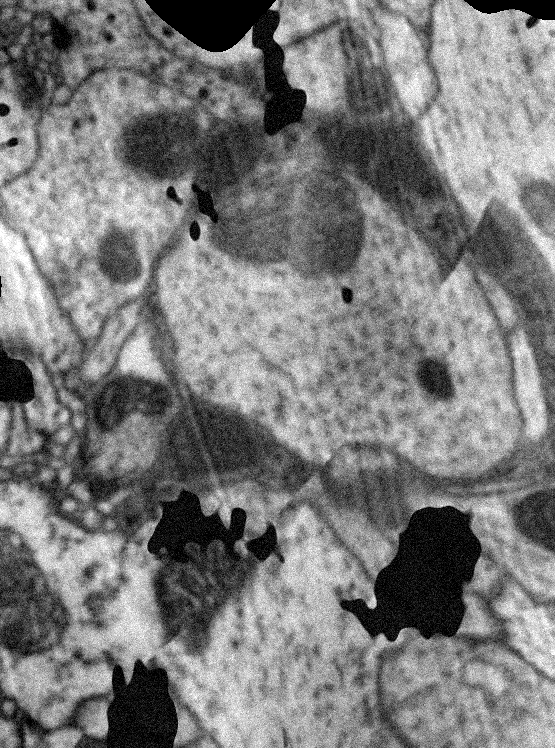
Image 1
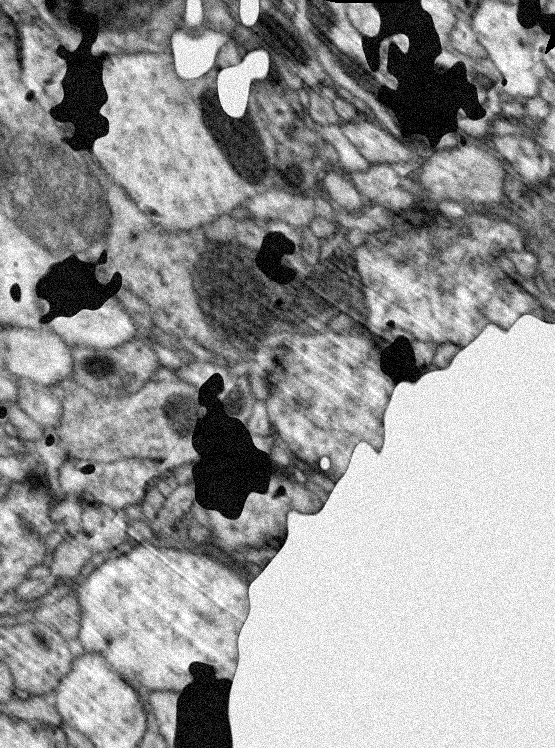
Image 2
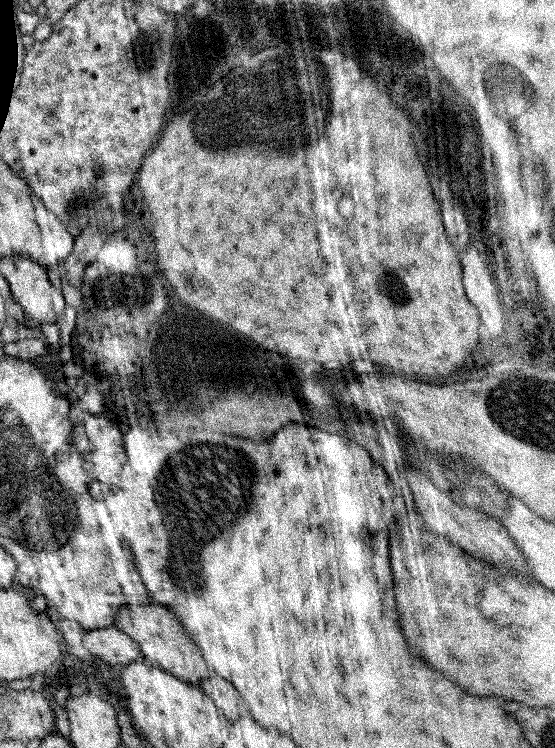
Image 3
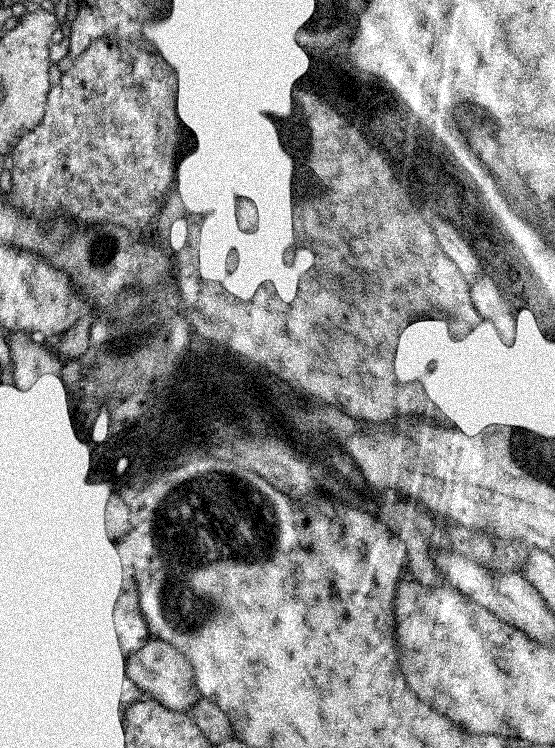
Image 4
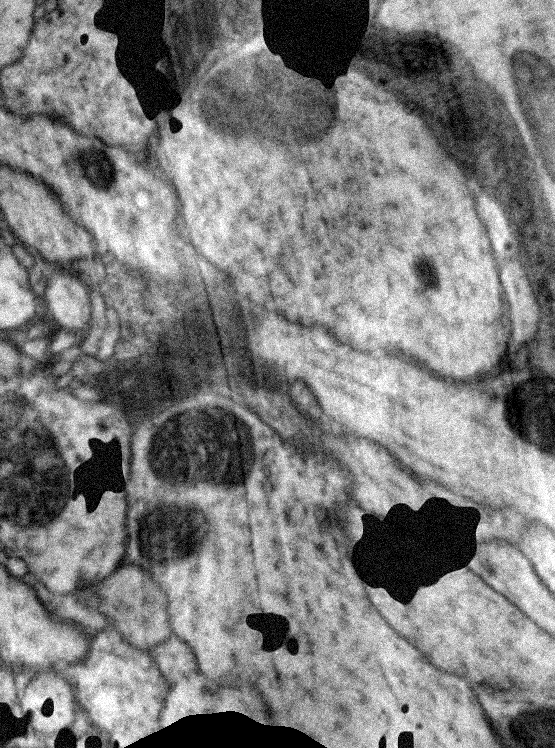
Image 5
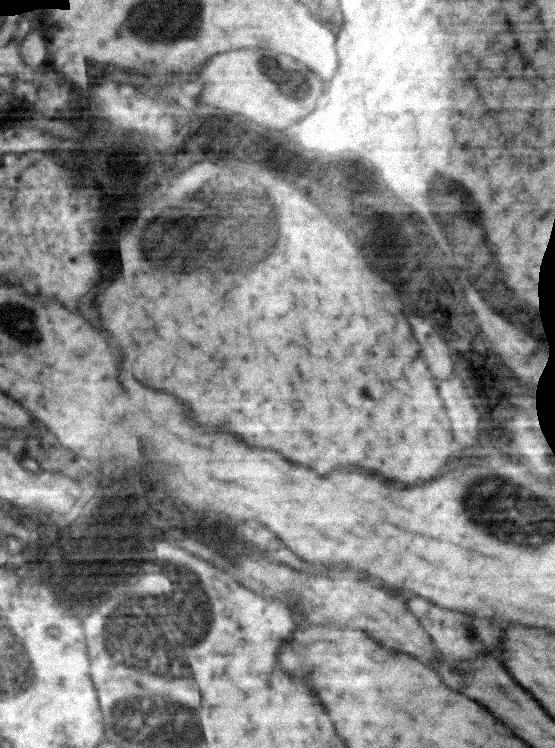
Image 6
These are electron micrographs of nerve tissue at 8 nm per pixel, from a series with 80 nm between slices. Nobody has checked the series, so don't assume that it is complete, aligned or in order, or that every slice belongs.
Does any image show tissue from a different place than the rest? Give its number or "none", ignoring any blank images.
2

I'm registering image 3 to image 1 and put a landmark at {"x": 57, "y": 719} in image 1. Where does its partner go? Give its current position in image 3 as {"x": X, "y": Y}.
{"x": 90, "y": 623}

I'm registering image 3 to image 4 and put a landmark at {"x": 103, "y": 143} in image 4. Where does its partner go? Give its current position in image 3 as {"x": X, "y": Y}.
{"x": 82, "y": 106}

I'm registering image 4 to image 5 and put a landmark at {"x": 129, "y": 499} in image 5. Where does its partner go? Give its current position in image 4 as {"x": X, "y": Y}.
{"x": 144, "y": 582}

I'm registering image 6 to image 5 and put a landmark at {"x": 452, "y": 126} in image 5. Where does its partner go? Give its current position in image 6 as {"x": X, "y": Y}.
{"x": 379, "y": 244}

